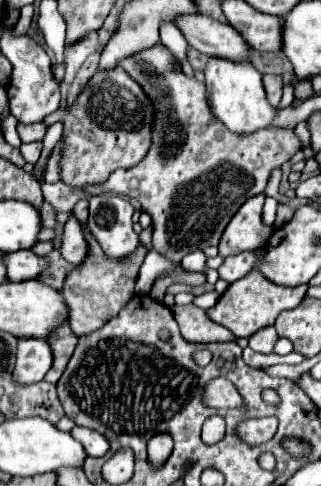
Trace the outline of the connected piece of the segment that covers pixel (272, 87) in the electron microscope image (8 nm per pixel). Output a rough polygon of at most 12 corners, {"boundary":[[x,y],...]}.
{"boundary":[[264,76],[264,88],[270,104],[280,104],[282,78]]}

